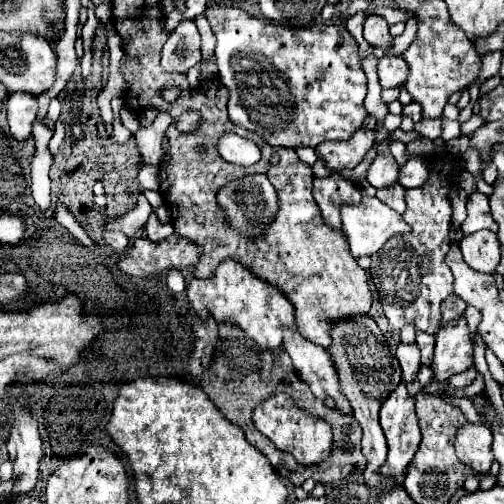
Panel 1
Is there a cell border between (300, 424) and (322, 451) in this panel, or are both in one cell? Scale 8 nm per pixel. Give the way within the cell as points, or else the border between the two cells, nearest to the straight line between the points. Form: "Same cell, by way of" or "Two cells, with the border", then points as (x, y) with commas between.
Same cell, by way of (307, 440)

